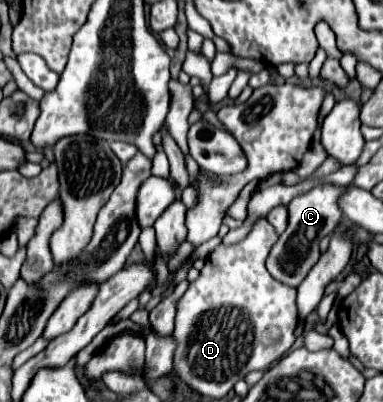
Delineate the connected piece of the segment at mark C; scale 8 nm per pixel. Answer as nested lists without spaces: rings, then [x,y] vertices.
[[[320,185],[310,193],[290,201],[288,227],[278,237],[266,259],[266,269],[274,279],[290,287],[298,287],[306,279],[310,269],[320,259],[320,241],[326,235],[330,235],[342,219],[342,211],[338,211],[338,195],[342,195],[342,189],[344,187],[336,187],[336,185]]]

